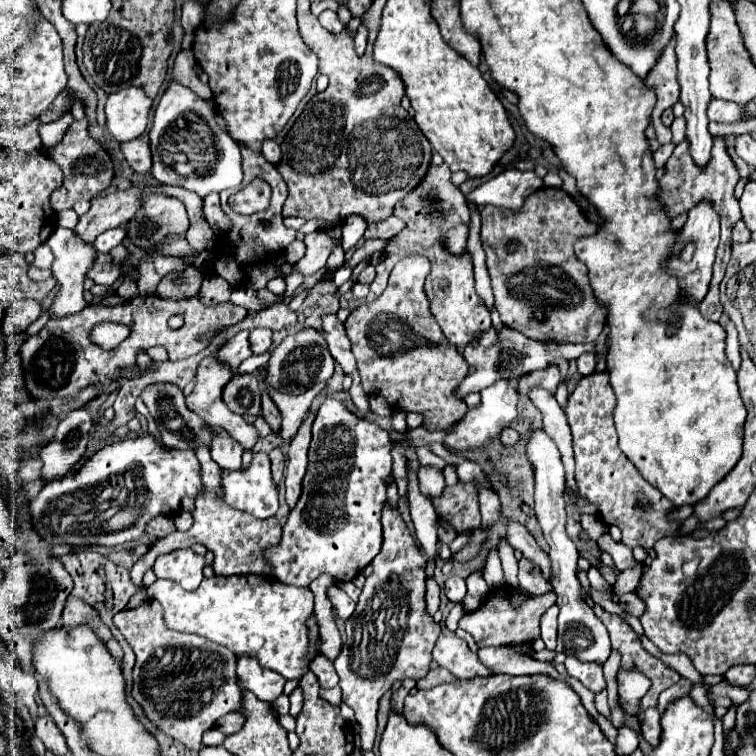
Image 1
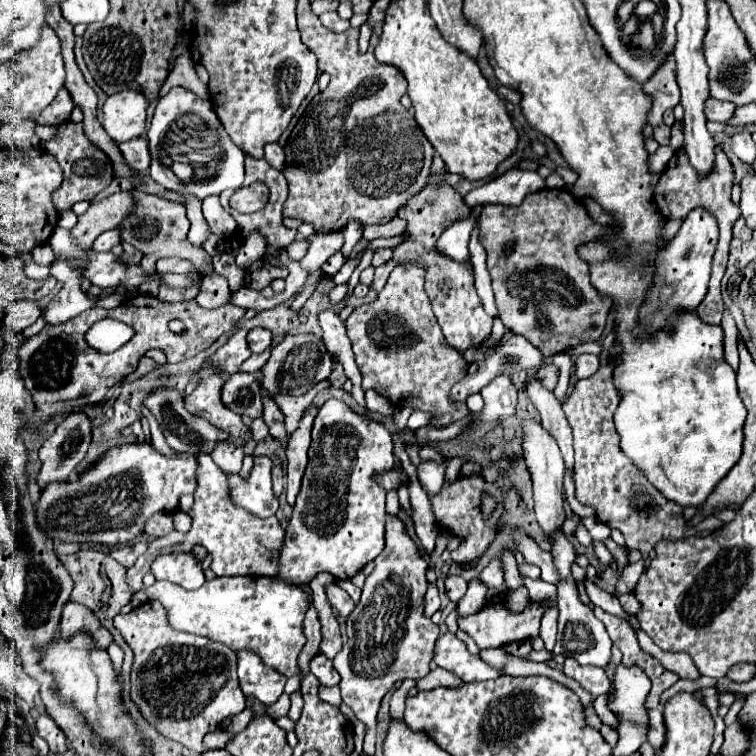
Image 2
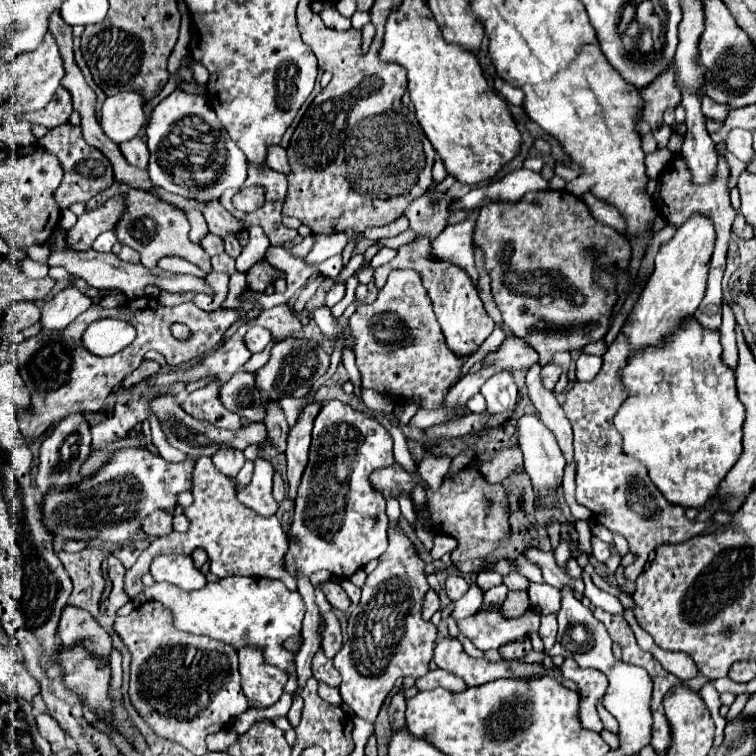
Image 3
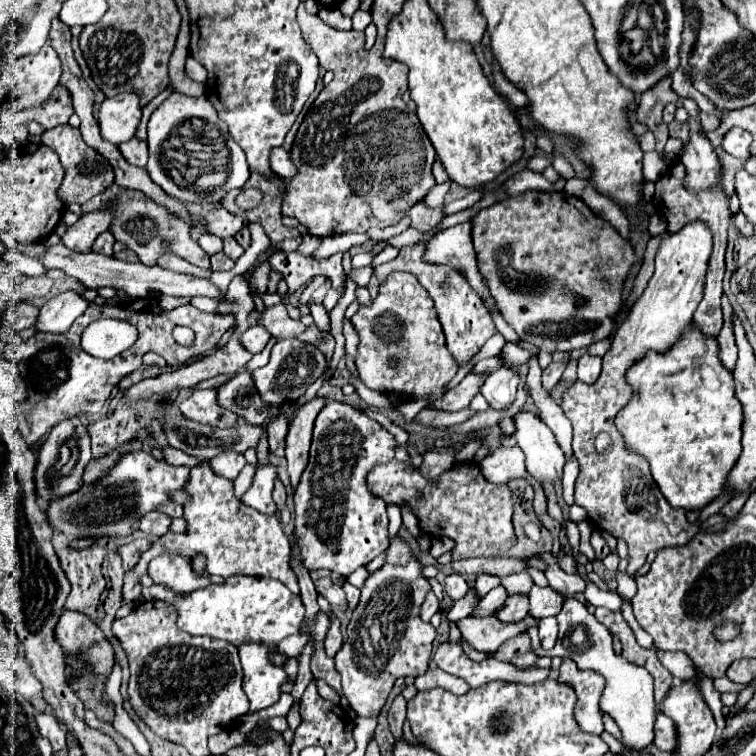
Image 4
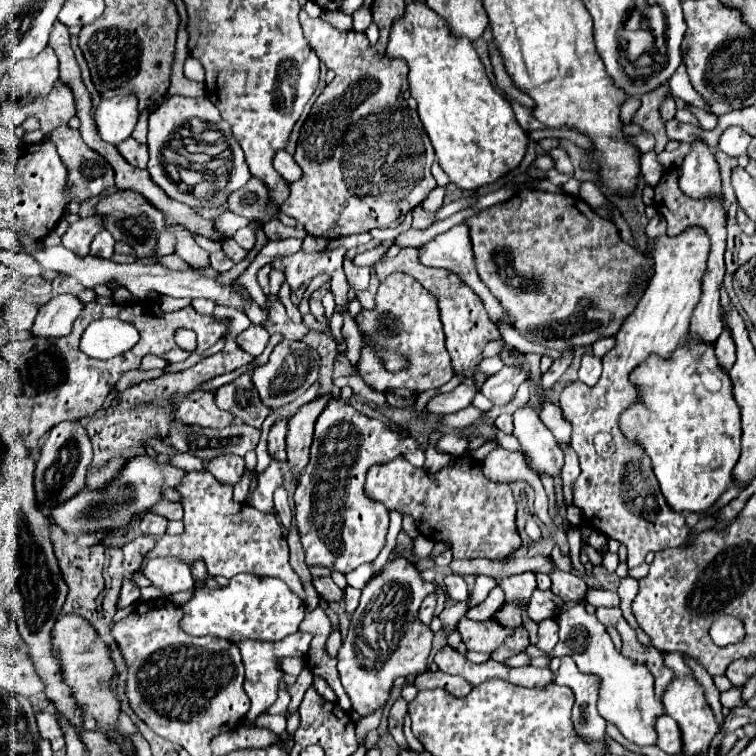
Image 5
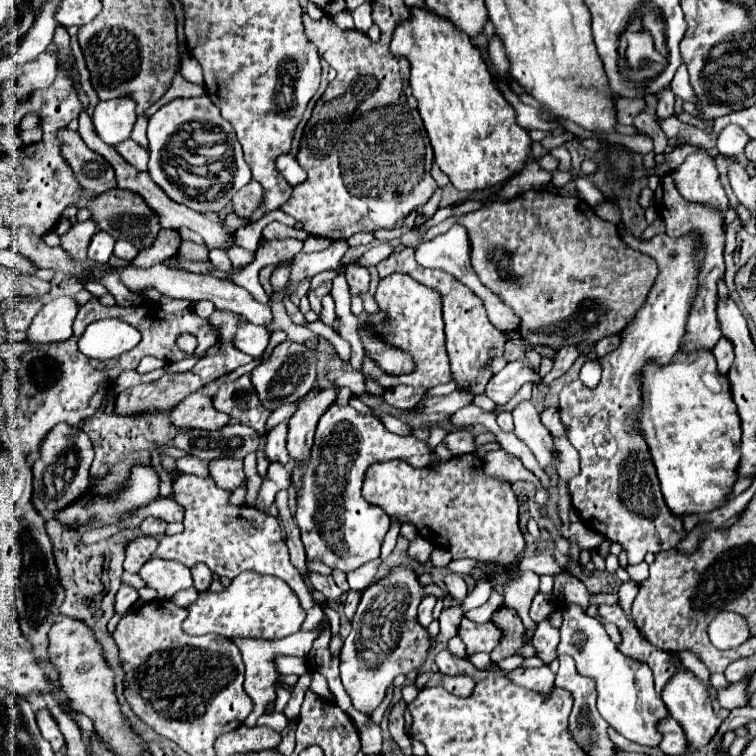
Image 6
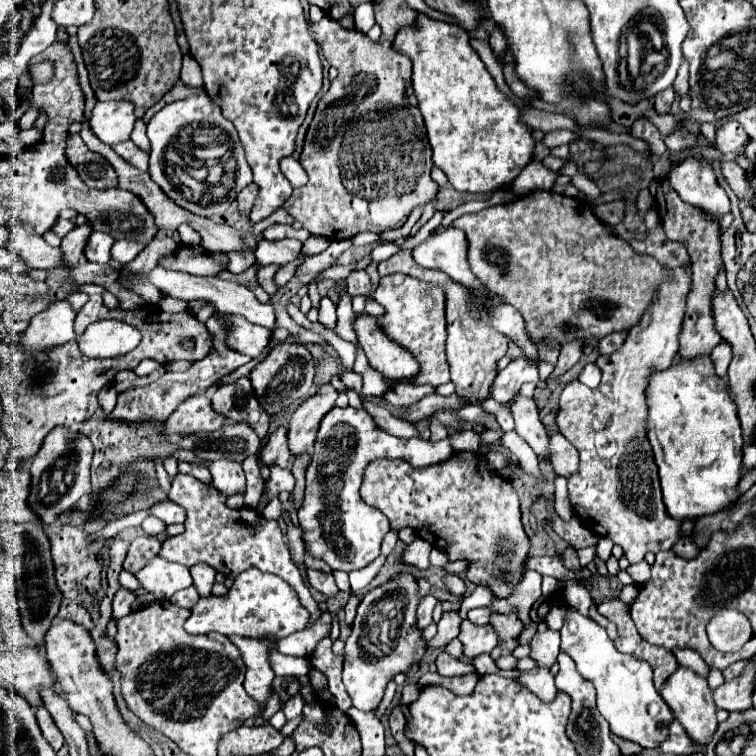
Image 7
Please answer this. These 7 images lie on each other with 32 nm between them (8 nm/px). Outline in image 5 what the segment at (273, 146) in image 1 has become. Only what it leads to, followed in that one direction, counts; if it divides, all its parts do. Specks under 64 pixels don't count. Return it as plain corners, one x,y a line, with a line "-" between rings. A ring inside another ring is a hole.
278,150
272,158
272,164
274,164
274,170
286,180
286,182
292,182
292,180
298,180
302,176
298,164
292,160
292,156
286,152
286,150

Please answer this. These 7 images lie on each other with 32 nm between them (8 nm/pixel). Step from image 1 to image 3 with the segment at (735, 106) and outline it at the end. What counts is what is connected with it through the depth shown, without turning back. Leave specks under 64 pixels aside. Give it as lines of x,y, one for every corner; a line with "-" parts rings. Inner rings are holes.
704,96
704,100
702,100
702,108
704,108
704,116
714,122
724,122
732,110
728,104
718,104
708,96

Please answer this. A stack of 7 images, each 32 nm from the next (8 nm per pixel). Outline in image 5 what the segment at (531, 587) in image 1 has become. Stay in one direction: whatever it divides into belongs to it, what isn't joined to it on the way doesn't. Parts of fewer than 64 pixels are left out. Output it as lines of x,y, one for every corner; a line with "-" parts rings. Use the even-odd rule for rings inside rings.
534,588
530,604
528,604
528,616
534,622
540,622
544,618
554,618
560,614
562,606
564,606
564,602
552,590

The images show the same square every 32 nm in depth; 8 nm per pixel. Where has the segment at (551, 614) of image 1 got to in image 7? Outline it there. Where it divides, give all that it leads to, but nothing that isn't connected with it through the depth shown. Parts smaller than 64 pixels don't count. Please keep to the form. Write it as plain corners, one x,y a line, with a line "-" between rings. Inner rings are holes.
546,622
538,624
538,630
530,642
530,656
538,662
538,666
550,668
556,662
556,656
560,652
560,632
548,628

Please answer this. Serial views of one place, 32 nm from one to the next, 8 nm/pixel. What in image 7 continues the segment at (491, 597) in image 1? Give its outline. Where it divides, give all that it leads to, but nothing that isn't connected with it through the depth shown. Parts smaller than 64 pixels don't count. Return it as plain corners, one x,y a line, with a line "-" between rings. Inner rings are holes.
462,620
458,638
464,644
464,656
468,658
474,658
482,652
492,652
492,648
498,644
498,632
492,624
476,626
470,620

